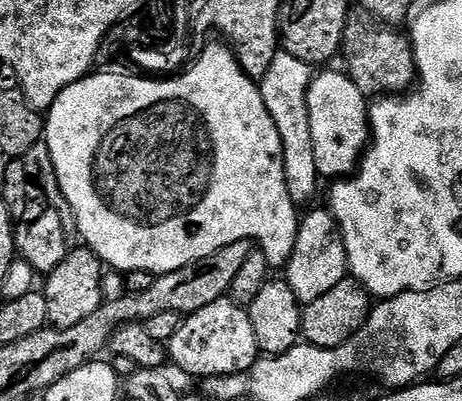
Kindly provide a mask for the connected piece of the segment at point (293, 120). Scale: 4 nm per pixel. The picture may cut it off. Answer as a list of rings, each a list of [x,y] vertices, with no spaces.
[[[280,51],[273,59],[269,71],[265,71],[265,75],[258,82],[261,95],[265,99],[265,107],[269,107],[269,115],[273,115],[273,123],[277,123],[277,133],[281,135],[289,195],[299,207],[303,207],[303,204],[314,195],[315,188],[321,184],[317,159],[313,155],[313,127],[309,104],[312,80],[312,66]]]

